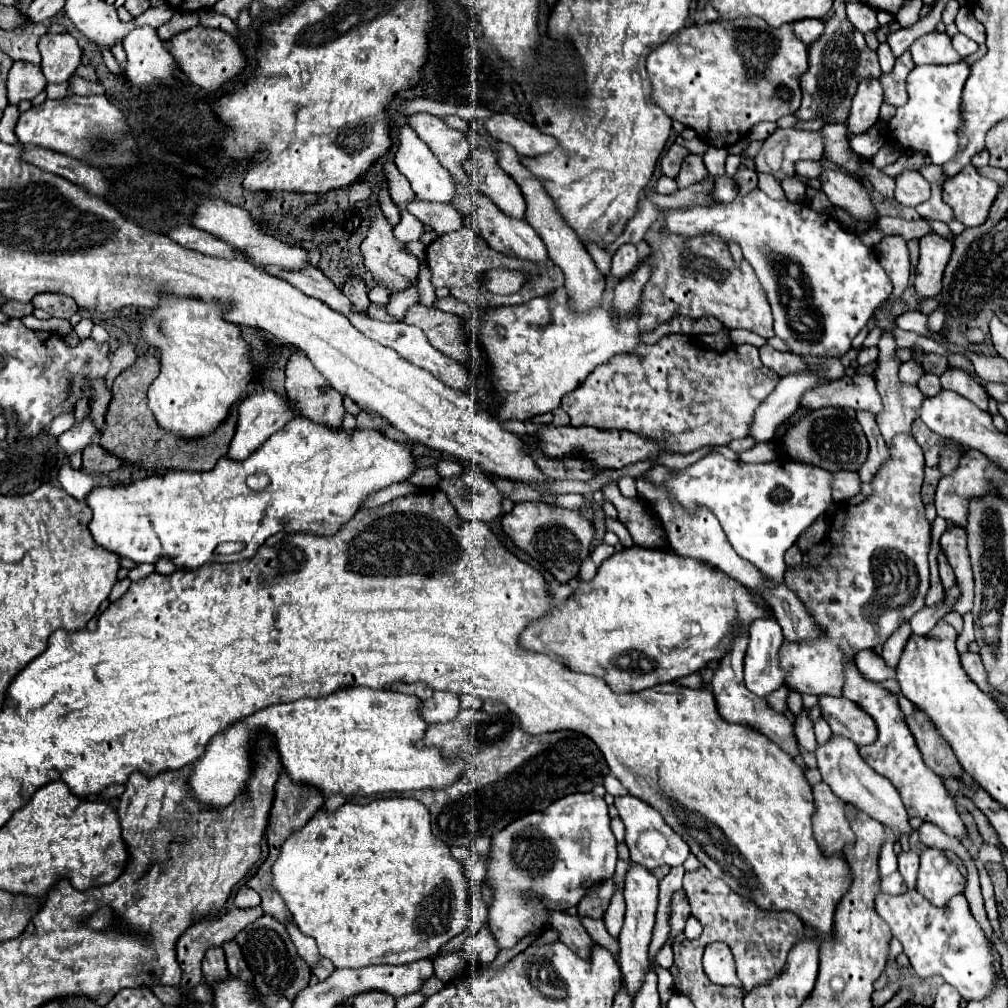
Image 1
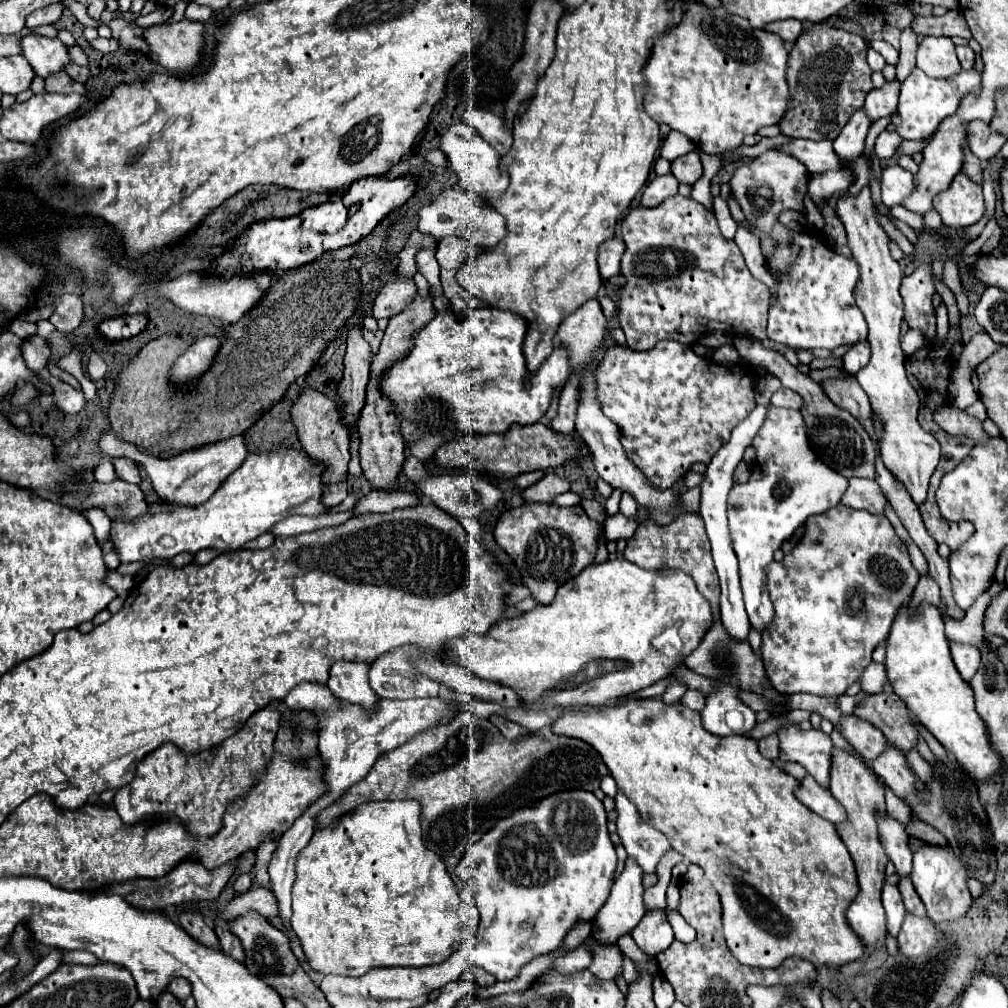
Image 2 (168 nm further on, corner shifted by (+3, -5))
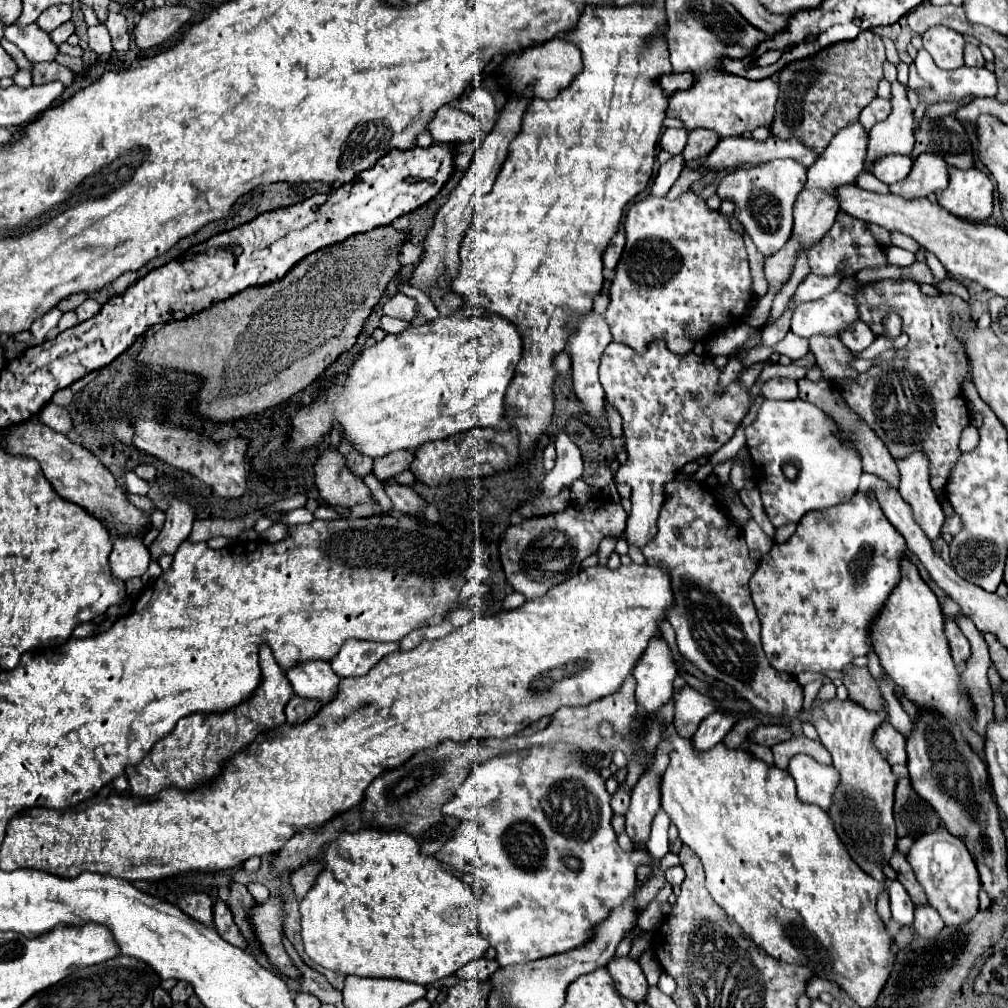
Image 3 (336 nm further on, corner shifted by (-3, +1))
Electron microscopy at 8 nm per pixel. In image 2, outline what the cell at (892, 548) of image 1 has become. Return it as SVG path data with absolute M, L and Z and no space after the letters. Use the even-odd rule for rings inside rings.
M836 505L822 515L814 515L812 519L808 519L806 535L798 543L798 547L792 553L788 553L780 563L774 561L774 563L768 565L768 591L770 591L770 599L774 603L776 617L772 621L772 627L768 627L762 635L762 657L764 657L764 667L766 667L766 673L768 673L774 689L782 695L794 695L794 693L812 693L812 695L818 695L818 697L840 697L840 695L844 695L846 689L872 663L872 651L880 643L886 641L896 615L912 599L912 593L914 593L918 579L920 579L920 573L914 569L904 543L898 539L898 535L894 533L894 527L890 525L890 521L884 515L872 515L872 513L866 513L866 511L856 511L856 509L850 509L850 507L844 507L844 505Z

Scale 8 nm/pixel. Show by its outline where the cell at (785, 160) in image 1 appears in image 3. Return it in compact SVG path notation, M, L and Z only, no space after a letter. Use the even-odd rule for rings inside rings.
M778 159L752 169L738 169L726 175L718 185L718 197L734 201L734 217L742 223L756 249L772 255L790 239L792 233L792 205L806 183L806 169L794 159Z

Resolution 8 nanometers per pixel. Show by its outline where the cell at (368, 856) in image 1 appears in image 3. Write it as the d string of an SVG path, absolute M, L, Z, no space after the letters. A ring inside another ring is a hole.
M364 829L358 833L342 833L334 843L330 843L324 851L324 863L326 869L318 875L314 887L306 893L306 897L300 901L300 915L302 915L302 939L304 939L304 949L308 953L308 957L330 971L342 973L342 975L358 975L358 977L386 977L386 979L400 979L400 981L412 981L412 983L420 983L420 985L430 985L442 977L448 977L452 973L456 973L460 967L464 967L466 963L482 957L488 949L488 941L480 935L480 927L478 927L478 899L472 891L470 885L466 885L462 879L458 879L456 875L448 873L438 861L434 861L430 855L422 855L418 843L414 841L412 835L394 829L394 831L386 831L386 829Z

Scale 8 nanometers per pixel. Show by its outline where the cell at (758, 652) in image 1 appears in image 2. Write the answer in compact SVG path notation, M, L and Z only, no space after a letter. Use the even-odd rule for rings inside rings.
M770 407L768 417L754 439L756 467L746 483L734 483L728 493L728 527L734 553L740 561L740 582L746 613L754 631L762 635L774 619L768 595L766 567L774 561L774 551L790 539L812 515L820 515L840 503L848 479L828 469L810 449L800 411Z

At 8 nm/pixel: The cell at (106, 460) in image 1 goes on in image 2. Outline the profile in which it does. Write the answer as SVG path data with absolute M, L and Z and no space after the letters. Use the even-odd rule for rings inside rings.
M112 459L114 469L116 469L116 477L126 481L126 483L140 483L140 473L138 467L132 459Z

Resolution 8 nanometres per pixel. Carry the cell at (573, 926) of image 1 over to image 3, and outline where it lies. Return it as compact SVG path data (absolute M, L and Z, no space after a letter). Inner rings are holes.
M622 957L618 961L610 961L606 967L608 967L610 975L614 977L616 989L622 993L622 997L626 997L634 1003L646 1001L648 983L646 983L646 977L644 977L638 961L632 961L630 957Z

